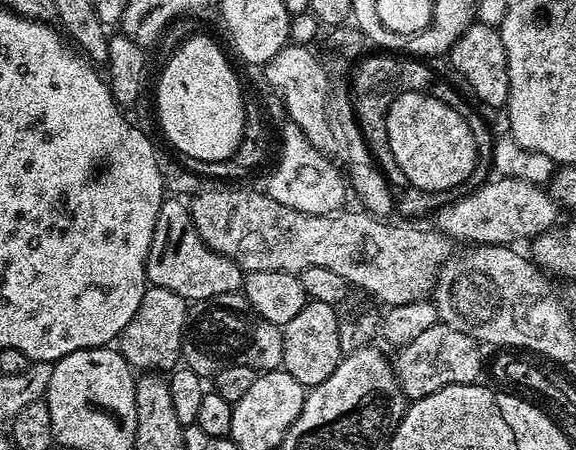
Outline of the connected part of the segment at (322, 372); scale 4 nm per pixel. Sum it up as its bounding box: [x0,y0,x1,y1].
[282,300,342,387]

